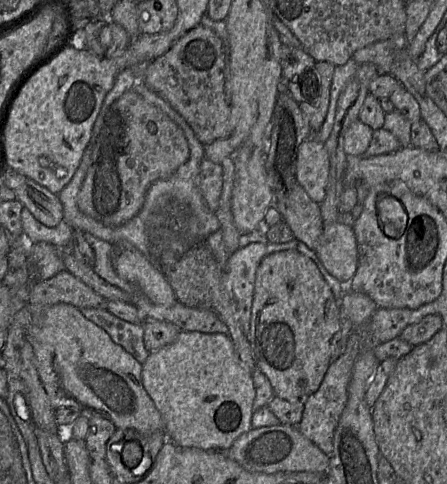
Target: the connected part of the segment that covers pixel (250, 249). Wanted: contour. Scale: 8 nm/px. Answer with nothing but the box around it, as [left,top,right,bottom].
[223,238,345,335]

